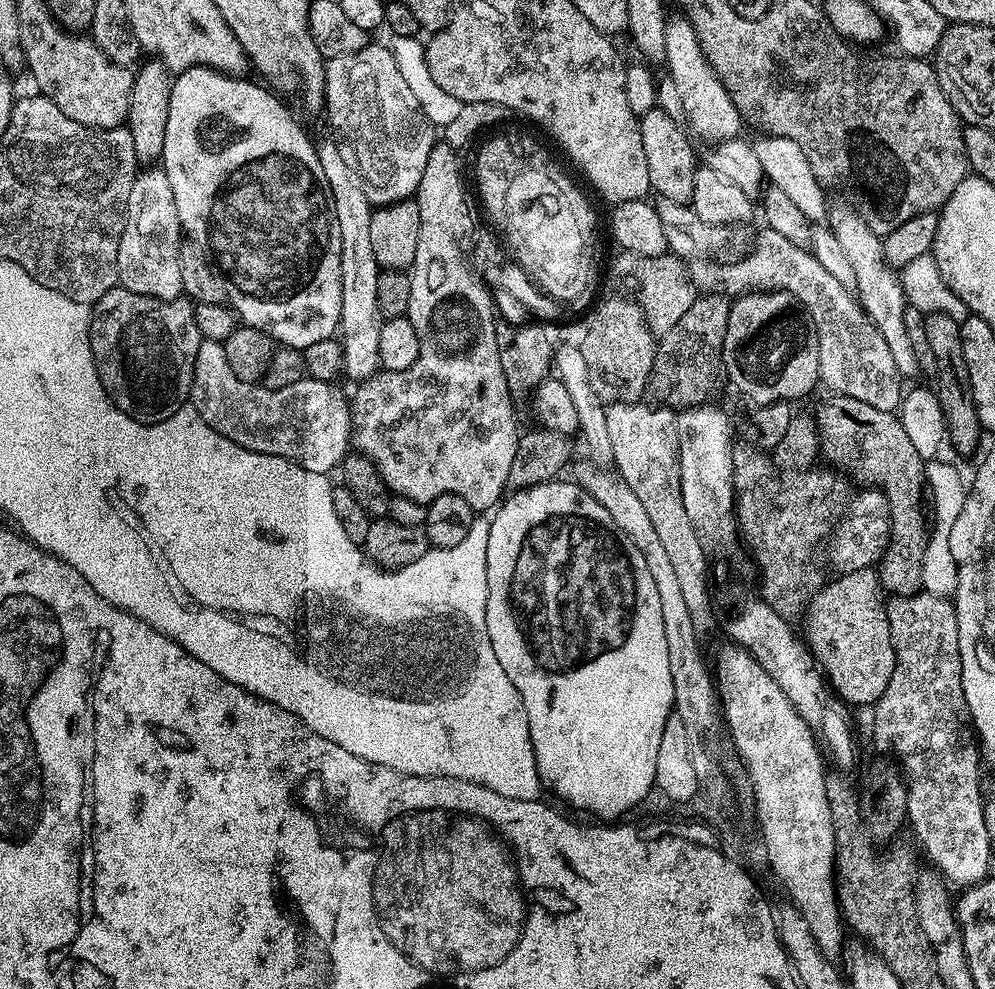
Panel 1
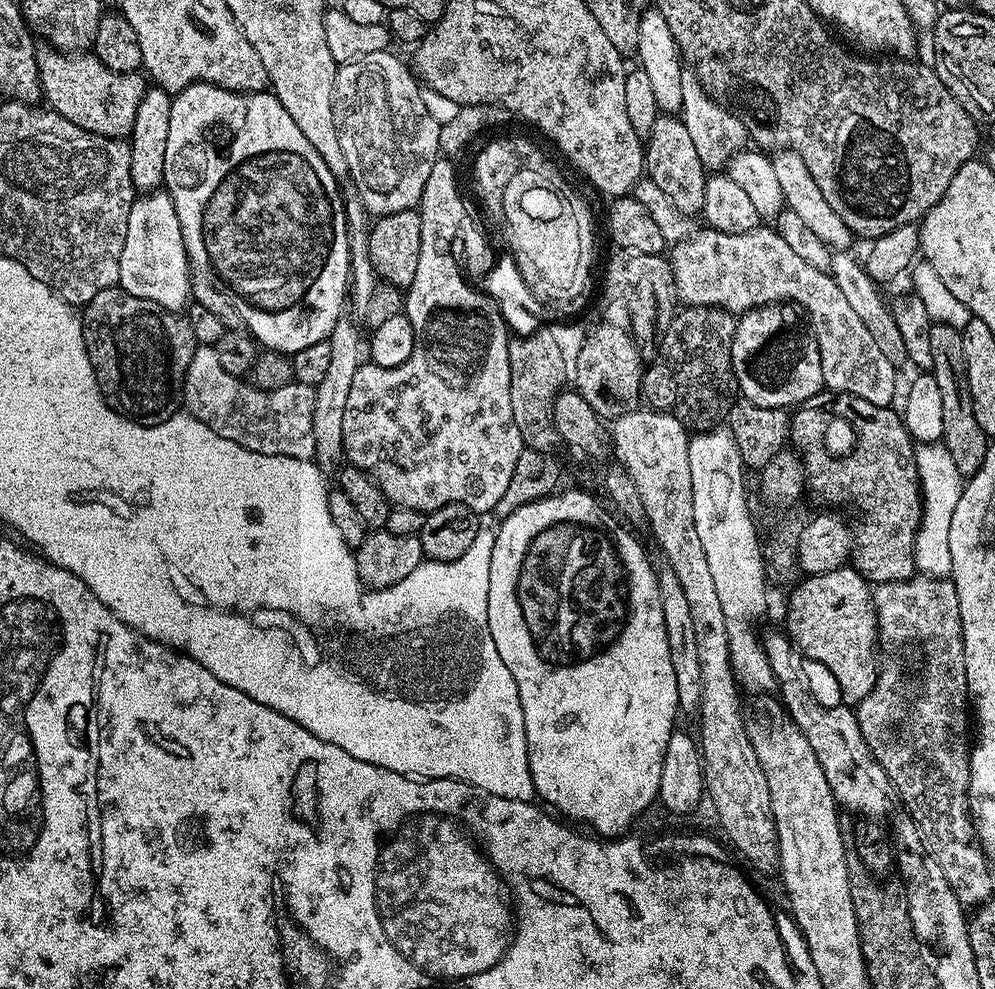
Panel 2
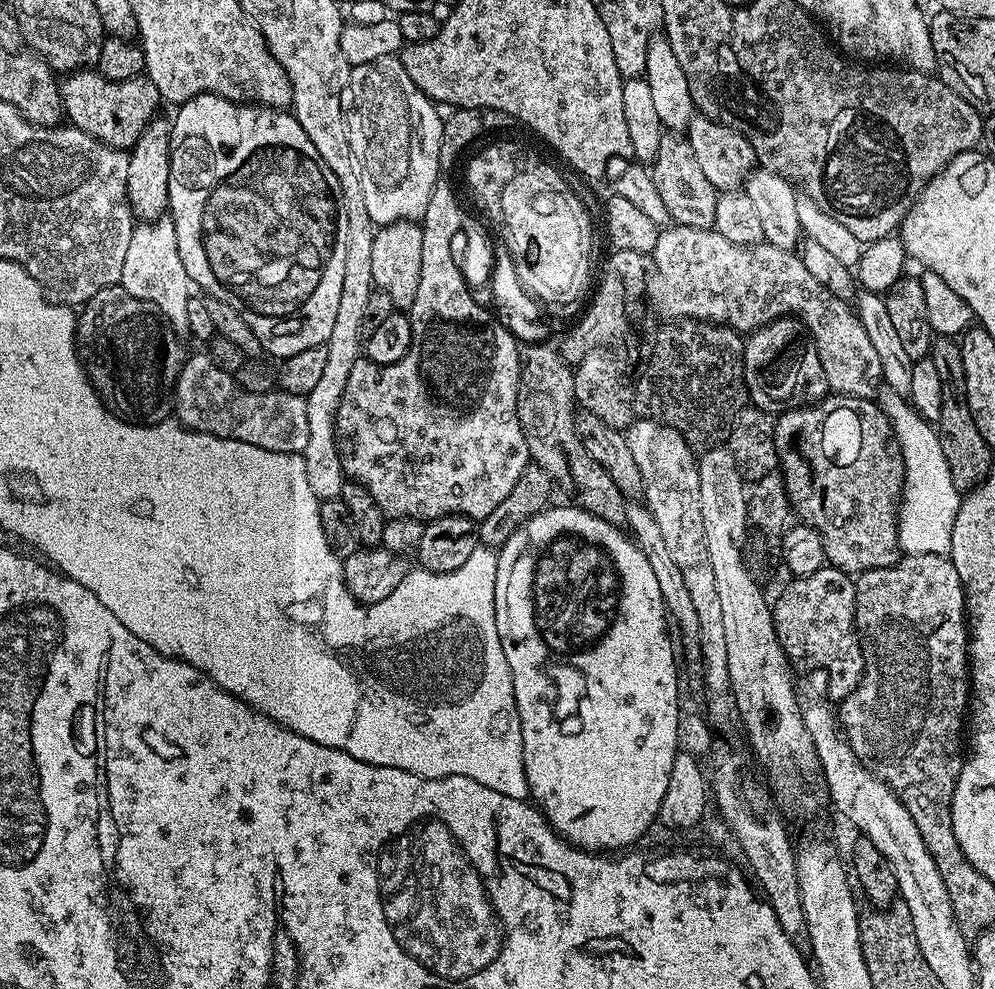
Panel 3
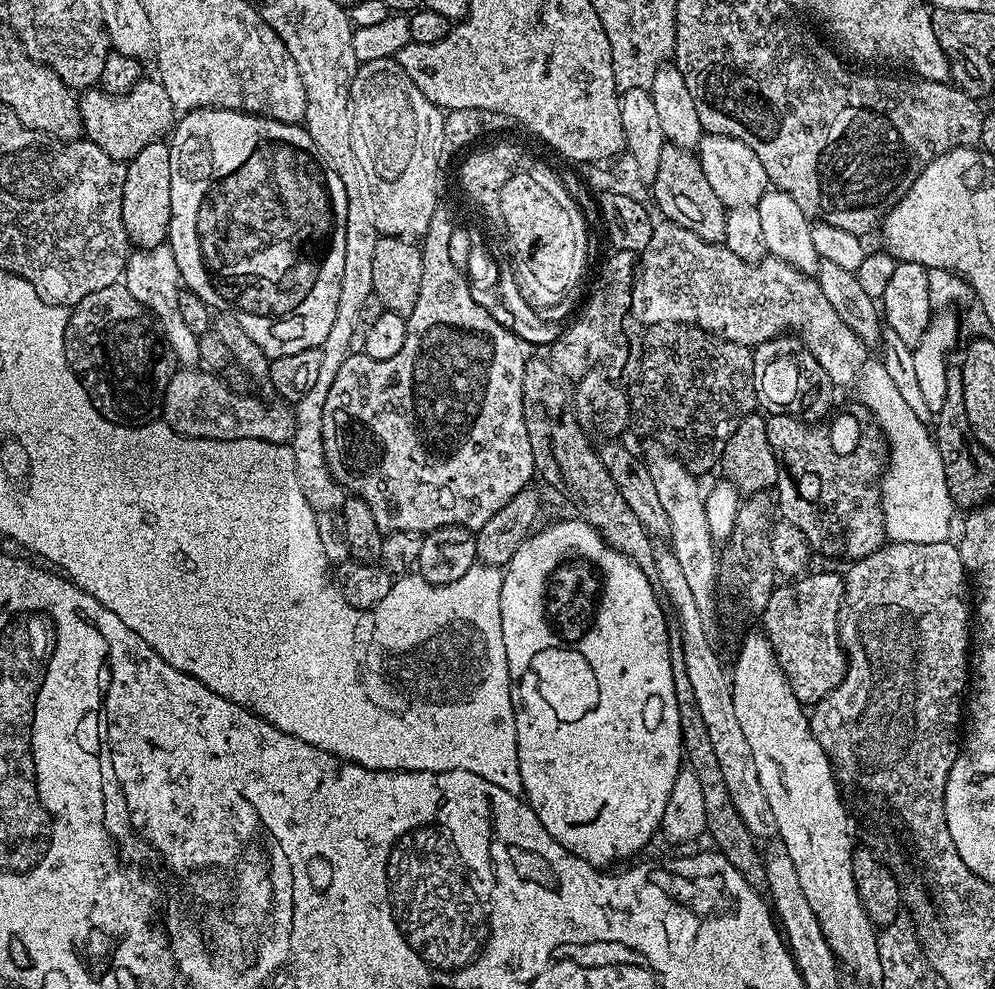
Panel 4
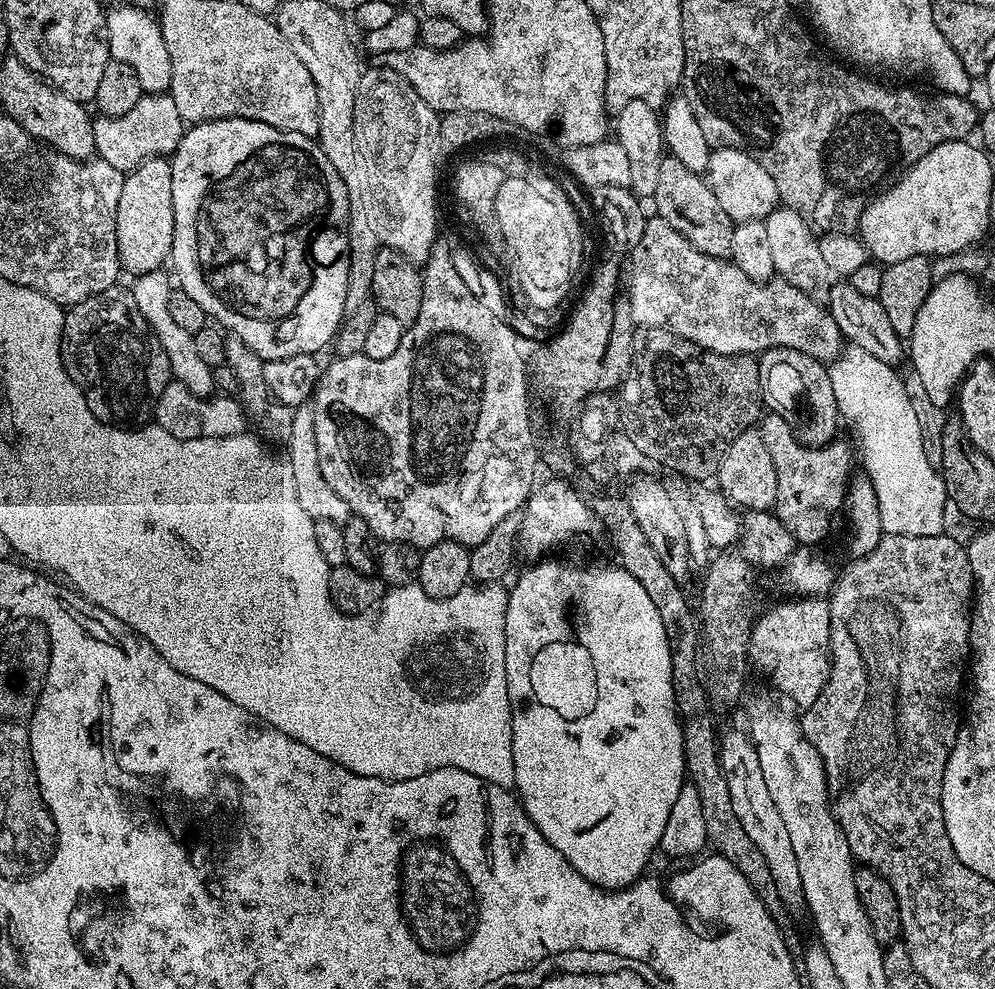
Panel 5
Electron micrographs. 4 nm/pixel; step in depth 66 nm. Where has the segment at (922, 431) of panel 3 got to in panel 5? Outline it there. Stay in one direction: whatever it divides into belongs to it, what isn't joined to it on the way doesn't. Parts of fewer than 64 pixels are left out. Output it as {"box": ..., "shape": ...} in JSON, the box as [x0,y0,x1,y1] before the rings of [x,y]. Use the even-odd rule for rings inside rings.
{"box":[827,346,950,536],"shape":[[[848,346],[841,351],[840,355],[835,360],[827,365],[828,373],[830,374],[830,382],[834,386],[834,402],[838,406],[840,415],[845,425],[849,424],[852,427],[852,432],[856,435],[856,440],[860,443],[860,452],[864,455],[864,469],[872,481],[876,493],[878,494],[878,510],[880,511],[880,521],[884,527],[884,532],[887,535],[894,534],[910,534],[911,536],[939,536],[945,531],[944,528],[944,511],[950,508],[950,497],[948,491],[944,489],[943,475],[938,471],[937,465],[928,457],[929,449],[923,442],[922,429],[919,426],[918,417],[911,405],[911,400],[907,396],[904,389],[904,382],[901,373],[896,373],[897,369],[891,364],[882,362],[878,358],[874,358],[874,354],[866,354],[866,350],[855,346]]]}

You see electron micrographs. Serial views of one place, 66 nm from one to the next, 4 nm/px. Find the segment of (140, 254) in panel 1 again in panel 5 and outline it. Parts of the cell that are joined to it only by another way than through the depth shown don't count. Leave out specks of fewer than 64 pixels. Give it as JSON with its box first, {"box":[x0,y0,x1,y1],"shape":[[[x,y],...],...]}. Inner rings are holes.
{"box":[130,271,217,397],"shape":[[[158,271],[135,277],[130,284],[134,302],[138,302],[138,310],[142,310],[142,314],[148,319],[148,324],[152,327],[158,342],[162,342],[162,350],[166,350],[166,358],[170,358],[170,370],[173,377],[182,381],[194,394],[211,397],[217,391],[212,377],[213,368],[206,362],[202,362],[200,355],[195,352],[192,333],[174,323],[174,317],[170,315],[170,294],[173,285],[168,284],[164,275],[163,271]]]}

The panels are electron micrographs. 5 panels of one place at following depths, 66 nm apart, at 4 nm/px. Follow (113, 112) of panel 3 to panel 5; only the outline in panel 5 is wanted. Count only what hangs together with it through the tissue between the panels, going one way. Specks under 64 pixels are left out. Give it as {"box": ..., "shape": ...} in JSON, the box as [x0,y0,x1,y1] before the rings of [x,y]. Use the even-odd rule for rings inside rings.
{"box":[92,92,186,172],"shape":[[[150,92],[141,96],[134,110],[126,110],[121,116],[97,115],[92,122],[94,130],[95,155],[110,162],[114,170],[133,172],[142,162],[156,156],[171,157],[186,131],[186,122],[174,106],[174,98],[168,92]]]}

